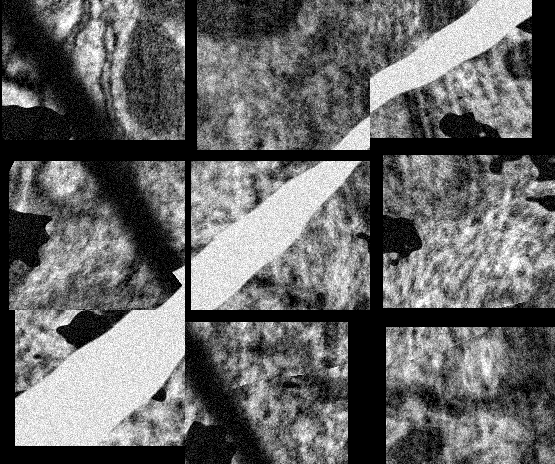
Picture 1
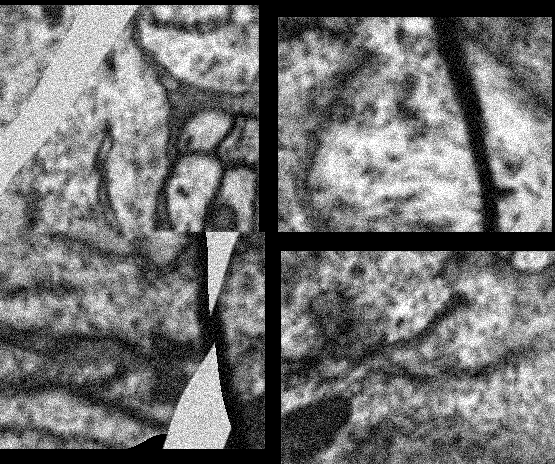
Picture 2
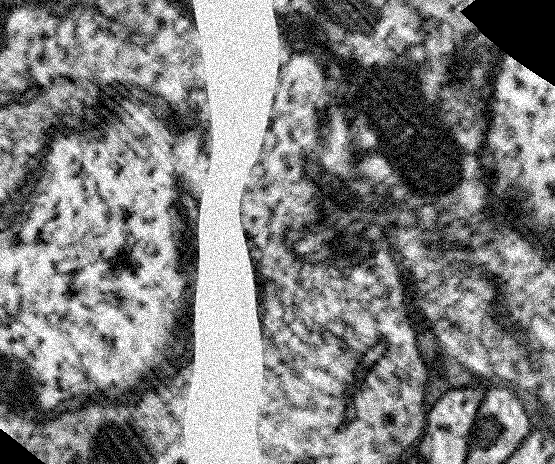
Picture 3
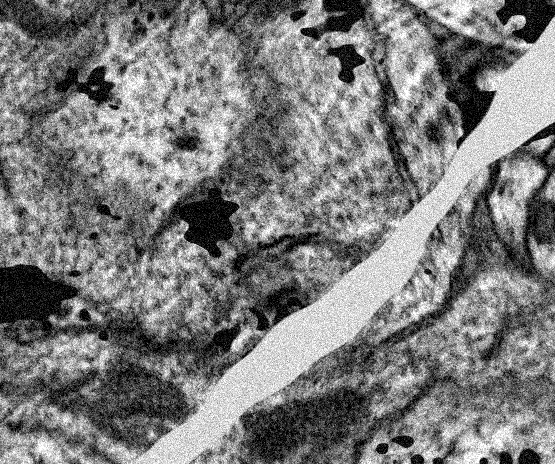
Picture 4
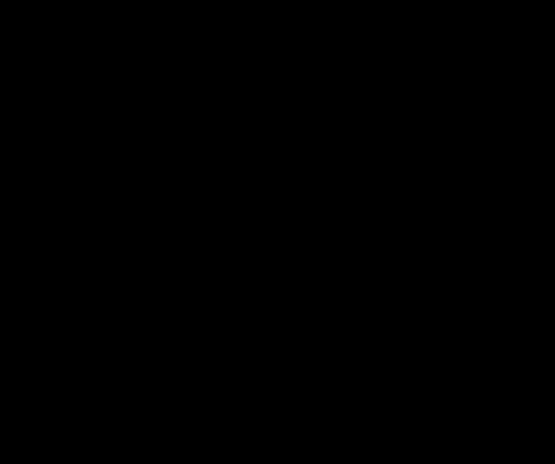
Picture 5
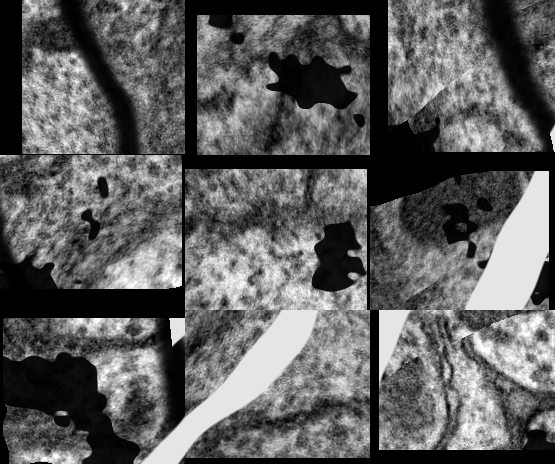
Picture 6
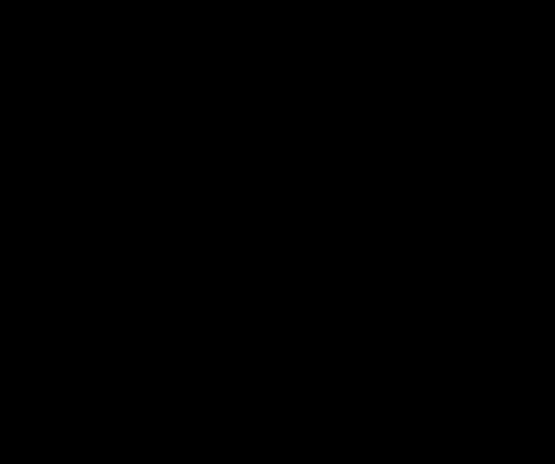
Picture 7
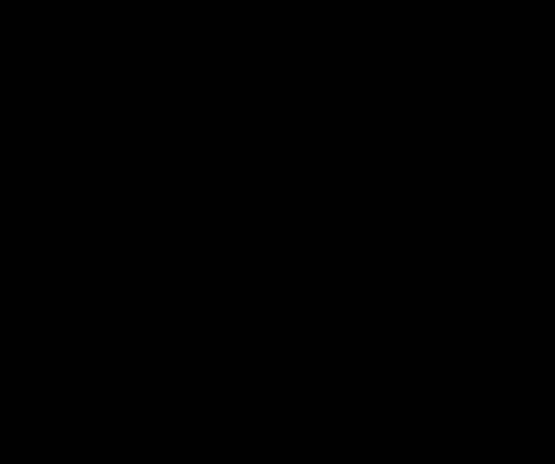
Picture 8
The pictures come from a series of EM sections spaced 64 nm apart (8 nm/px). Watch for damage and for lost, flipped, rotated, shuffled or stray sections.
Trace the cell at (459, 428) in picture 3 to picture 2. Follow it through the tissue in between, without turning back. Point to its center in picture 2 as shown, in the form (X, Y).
(197, 180)

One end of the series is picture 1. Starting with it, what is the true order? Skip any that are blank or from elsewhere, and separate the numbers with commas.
1, 6, 4, 3, 2

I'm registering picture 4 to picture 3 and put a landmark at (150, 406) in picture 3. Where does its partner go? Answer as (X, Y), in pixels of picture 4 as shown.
(273, 32)

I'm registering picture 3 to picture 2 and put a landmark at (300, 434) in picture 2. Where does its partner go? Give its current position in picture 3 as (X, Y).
(422, 144)

